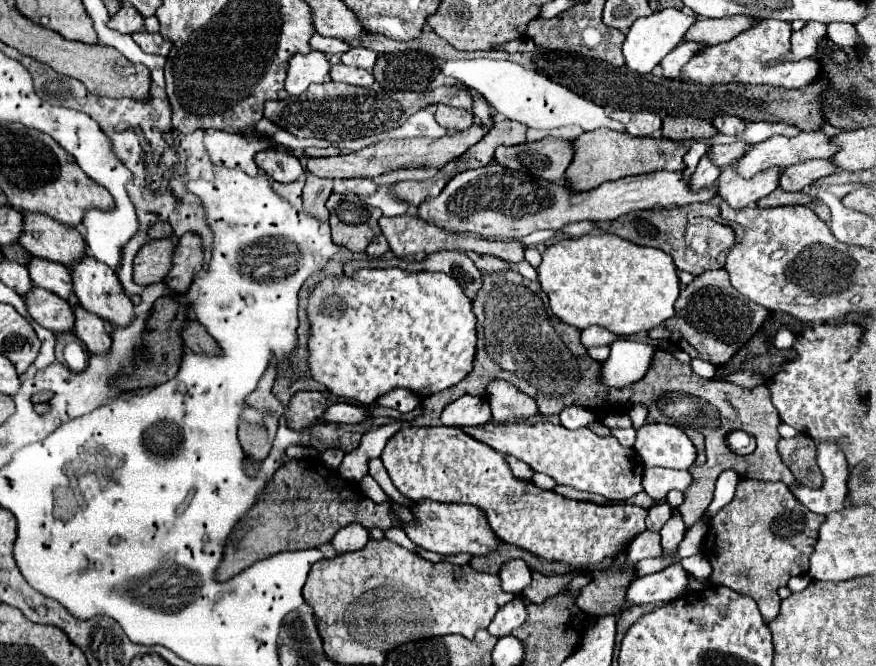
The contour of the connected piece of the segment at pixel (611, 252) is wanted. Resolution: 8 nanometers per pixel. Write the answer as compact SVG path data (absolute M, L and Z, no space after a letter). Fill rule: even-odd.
M590 233L578 239L564 239L550 245L542 253L542 263L538 267L538 281L550 299L550 309L564 323L586 329L590 325L602 325L616 335L632 335L640 331L650 331L662 325L674 315L674 301L680 293L678 269L672 257L660 249L638 247L626 239L612 233Z

